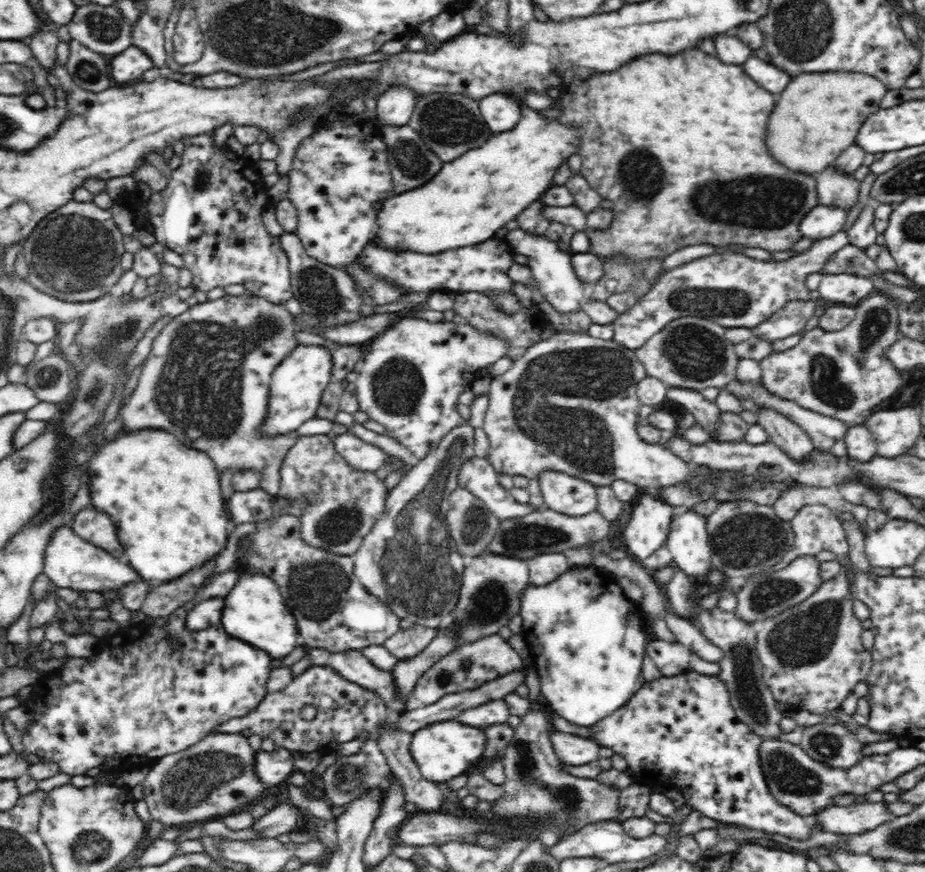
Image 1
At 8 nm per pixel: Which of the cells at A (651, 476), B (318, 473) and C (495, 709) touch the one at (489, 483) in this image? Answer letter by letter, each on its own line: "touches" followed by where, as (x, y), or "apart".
A: touches (491, 466)
B: apart
C: apart

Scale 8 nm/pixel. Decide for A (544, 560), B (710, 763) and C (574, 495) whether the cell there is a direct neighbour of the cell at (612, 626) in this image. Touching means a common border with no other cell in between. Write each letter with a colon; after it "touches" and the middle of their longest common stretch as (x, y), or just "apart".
A: touches (552, 580)
B: touches (618, 707)
C: apart

